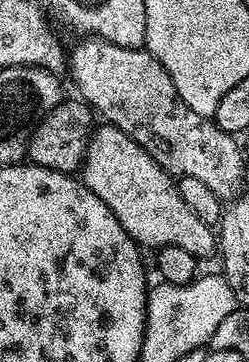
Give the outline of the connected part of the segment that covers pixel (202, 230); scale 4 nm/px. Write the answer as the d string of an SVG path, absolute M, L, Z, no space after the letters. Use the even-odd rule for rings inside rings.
M102 124L91 133L86 154L82 157L80 181L112 208L124 232L128 232L139 247L175 246L184 248L184 252L192 252L192 256L199 260L205 260L213 250L215 253L215 231L206 226L204 220L199 220L188 204L184 204L177 181L120 128Z

